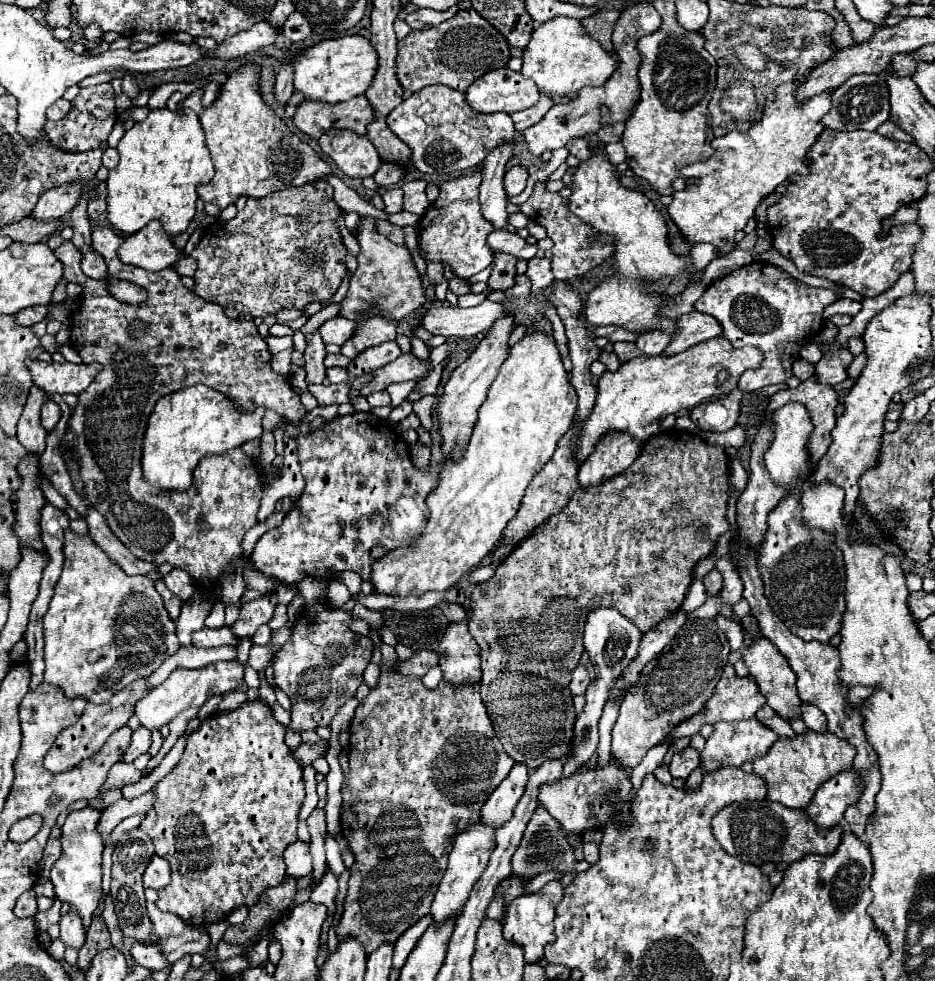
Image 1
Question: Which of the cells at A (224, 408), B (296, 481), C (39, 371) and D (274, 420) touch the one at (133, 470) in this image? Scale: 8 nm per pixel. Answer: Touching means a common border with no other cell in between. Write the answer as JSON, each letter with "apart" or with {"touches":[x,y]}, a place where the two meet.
{"A":{"touches":[202,457]},"B":{"touches":[260,503]},"C":{"touches":[95,376]},"D":{"touches":[275,411]}}

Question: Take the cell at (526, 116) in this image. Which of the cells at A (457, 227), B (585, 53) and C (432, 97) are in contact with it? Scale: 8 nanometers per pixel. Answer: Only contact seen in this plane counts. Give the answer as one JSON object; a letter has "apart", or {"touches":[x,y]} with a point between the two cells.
{"A":"apart","B":{"touches":[548,96]},"C":{"touches":[513,122]}}

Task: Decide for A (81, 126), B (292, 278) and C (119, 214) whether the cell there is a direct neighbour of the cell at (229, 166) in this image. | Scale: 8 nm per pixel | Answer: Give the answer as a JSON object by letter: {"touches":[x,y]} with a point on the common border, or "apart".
{"A":"apart","B":{"touches":[283,188]},"C":{"touches":[205,145]}}

